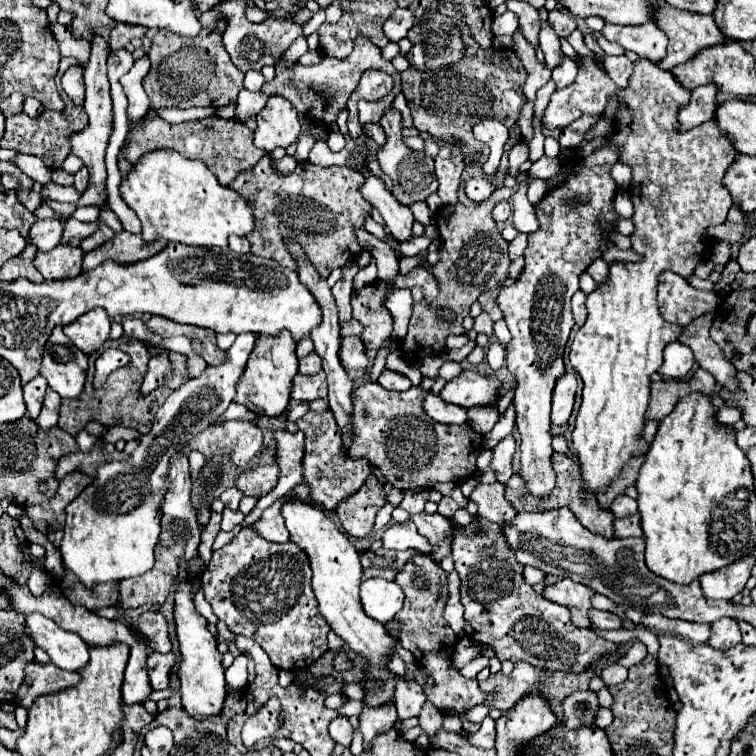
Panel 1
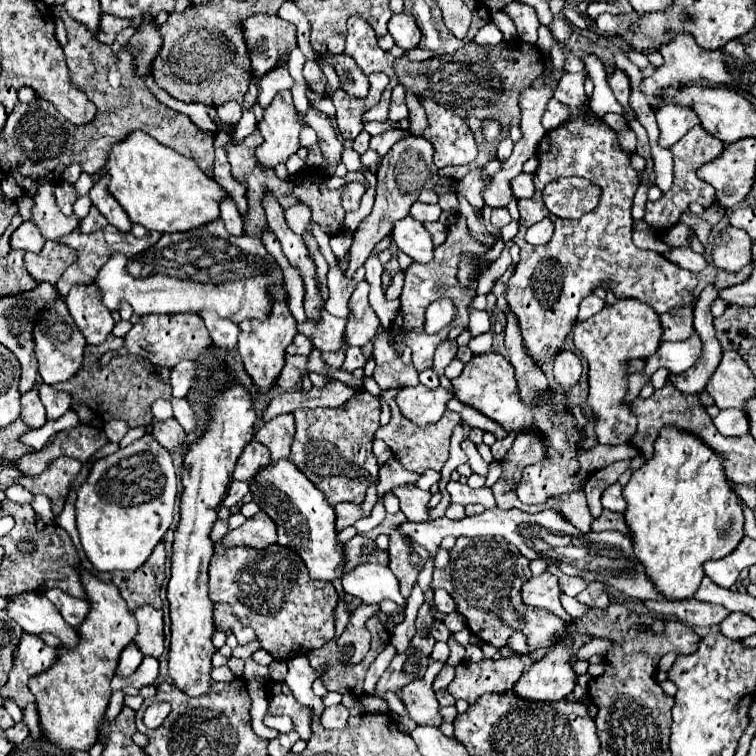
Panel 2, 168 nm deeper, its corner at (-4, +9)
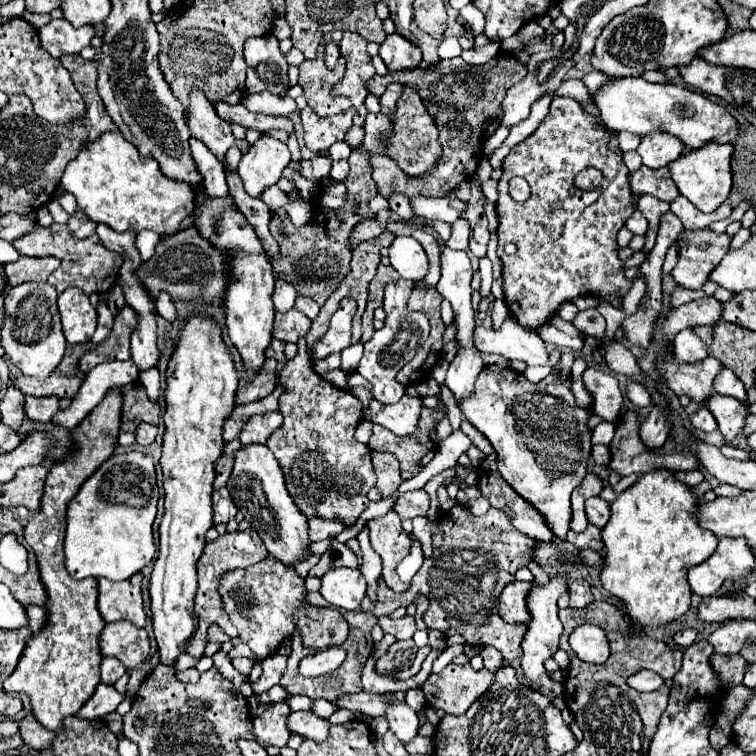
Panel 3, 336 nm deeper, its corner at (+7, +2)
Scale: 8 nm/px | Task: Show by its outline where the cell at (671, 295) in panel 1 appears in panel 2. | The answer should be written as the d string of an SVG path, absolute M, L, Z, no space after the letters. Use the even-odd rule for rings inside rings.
M564 73L564 77L560 79L556 91L554 91L554 99L568 105L570 113L568 113L568 121L564 121L564 125L558 125L552 131L546 131L546 135L540 139L538 149L536 149L536 159L538 159L538 169L534 171L534 195L530 199L520 199L518 201L518 209L520 209L520 229L514 237L514 243L520 247L520 261L516 265L514 275L508 281L508 289L506 289L506 299L510 309L514 311L514 315L518 317L520 329L522 329L522 337L524 337L524 347L528 351L528 355L538 361L538 363L548 363L554 359L554 355L562 349L564 337L568 335L568 331L572 329L572 325L576 323L576 315L578 315L578 305L584 297L588 297L594 289L602 287L608 291L606 281L612 281L610 291L618 297L618 299L636 299L642 301L646 305L650 305L656 313L666 313L674 307L684 307L684 305L692 305L692 291L698 285L698 277L686 269L680 269L678 265L670 263L668 259L664 259L660 253L654 251L642 251L632 243L632 197L638 189L640 177L634 171L634 167L630 165L630 153L626 153L620 143L616 133L604 123L604 121L588 121L586 117L586 93L584 93L584 73ZM570 175L580 175L588 181L592 181L594 185L598 185L602 189L600 201L596 205L596 209L592 209L590 213L582 215L580 219L560 219L556 215L552 215L542 201L542 189L546 183L560 179L560 177L570 177ZM544 217L550 217L554 223L554 235L546 245L534 247L528 245L524 241L524 233L530 225L542 221Z

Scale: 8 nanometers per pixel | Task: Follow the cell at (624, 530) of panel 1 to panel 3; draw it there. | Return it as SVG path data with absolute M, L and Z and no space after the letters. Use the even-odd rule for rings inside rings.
M589 524L589 526L585 528L585 532L581 532L581 534L569 530L569 532L567 532L567 542L575 544L575 546L579 546L579 548L595 548L597 552L603 550L601 530L599 530L597 526L593 526L593 524Z

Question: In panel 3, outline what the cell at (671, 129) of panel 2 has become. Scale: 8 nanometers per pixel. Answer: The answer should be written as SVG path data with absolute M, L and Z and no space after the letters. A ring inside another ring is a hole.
M655 130L641 138L641 144L637 148L639 156L643 158L643 164L649 168L663 168L669 162L677 160L683 154L685 146L677 136L671 136L669 132Z

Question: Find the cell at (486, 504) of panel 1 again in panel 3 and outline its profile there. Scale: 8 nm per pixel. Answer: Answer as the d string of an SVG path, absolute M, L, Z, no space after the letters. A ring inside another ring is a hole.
M421 488L421 490L411 490L401 494L401 500L397 500L397 504L393 506L393 510L401 516L401 518L415 518L415 516L425 516L429 510L429 494Z

